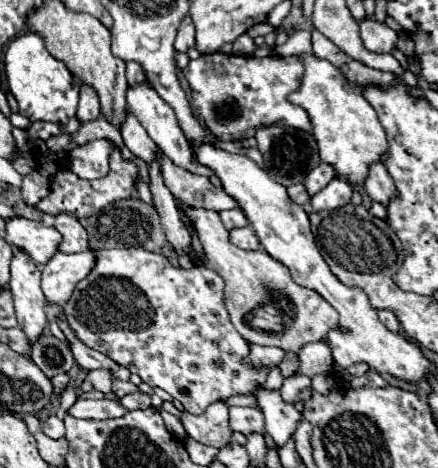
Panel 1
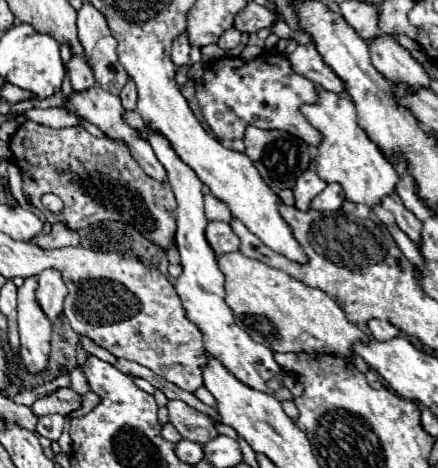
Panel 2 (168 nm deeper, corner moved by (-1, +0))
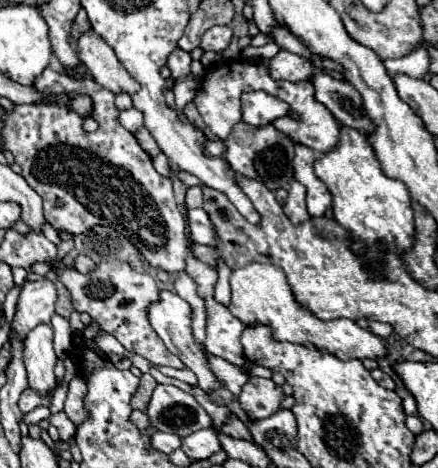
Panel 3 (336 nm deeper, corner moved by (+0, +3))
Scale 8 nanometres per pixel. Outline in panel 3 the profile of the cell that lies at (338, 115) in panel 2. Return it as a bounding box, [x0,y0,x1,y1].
[315,124,415,254]

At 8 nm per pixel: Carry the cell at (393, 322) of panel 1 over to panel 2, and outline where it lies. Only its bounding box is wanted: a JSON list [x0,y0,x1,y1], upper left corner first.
[368,319,398,341]

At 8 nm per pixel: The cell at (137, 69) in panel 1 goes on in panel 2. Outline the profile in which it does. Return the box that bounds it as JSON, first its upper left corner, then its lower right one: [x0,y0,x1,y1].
[120,81,136,109]

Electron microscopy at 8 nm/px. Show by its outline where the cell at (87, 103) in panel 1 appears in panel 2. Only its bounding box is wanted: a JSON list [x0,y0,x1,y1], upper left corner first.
[66,55,96,91]

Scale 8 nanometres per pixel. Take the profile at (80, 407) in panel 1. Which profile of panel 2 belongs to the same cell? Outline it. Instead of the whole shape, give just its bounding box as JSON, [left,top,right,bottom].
[30,387,82,417]

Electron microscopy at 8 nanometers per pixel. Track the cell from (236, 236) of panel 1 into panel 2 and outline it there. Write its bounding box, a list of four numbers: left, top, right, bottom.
[206,221,240,257]

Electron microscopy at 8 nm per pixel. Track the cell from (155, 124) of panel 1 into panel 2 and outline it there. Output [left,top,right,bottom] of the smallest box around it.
[148,131,280,393]

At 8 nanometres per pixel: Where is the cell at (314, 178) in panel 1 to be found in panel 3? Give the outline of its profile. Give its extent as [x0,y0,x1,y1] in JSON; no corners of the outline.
[283,180,311,224]

